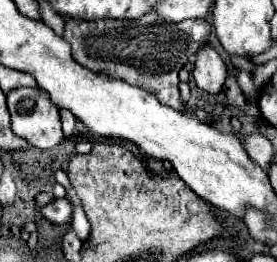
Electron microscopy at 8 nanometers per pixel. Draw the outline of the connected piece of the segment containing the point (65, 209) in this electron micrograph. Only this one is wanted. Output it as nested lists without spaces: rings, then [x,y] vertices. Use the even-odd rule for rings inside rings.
[[[53,199],[45,207],[41,207],[41,217],[51,223],[71,223],[73,207],[67,199]]]

